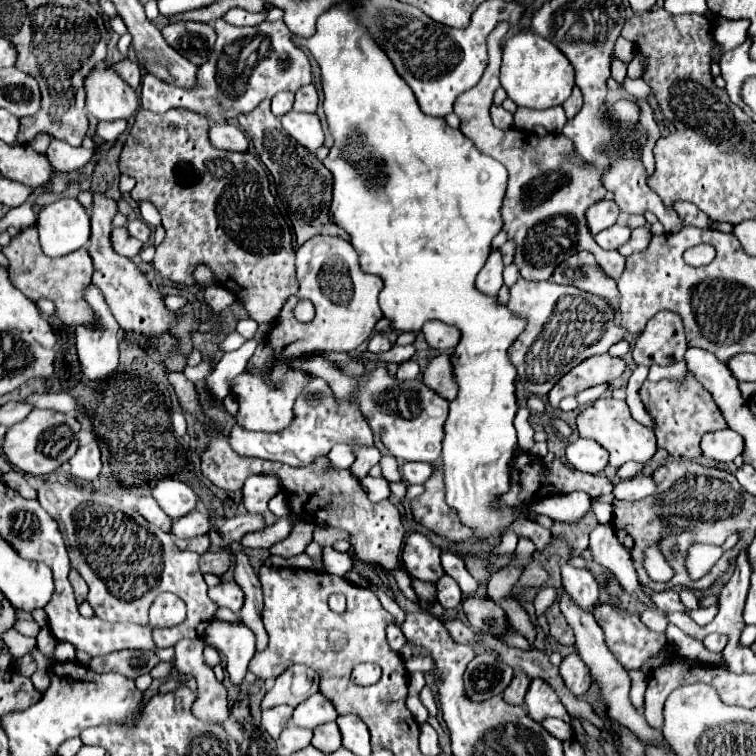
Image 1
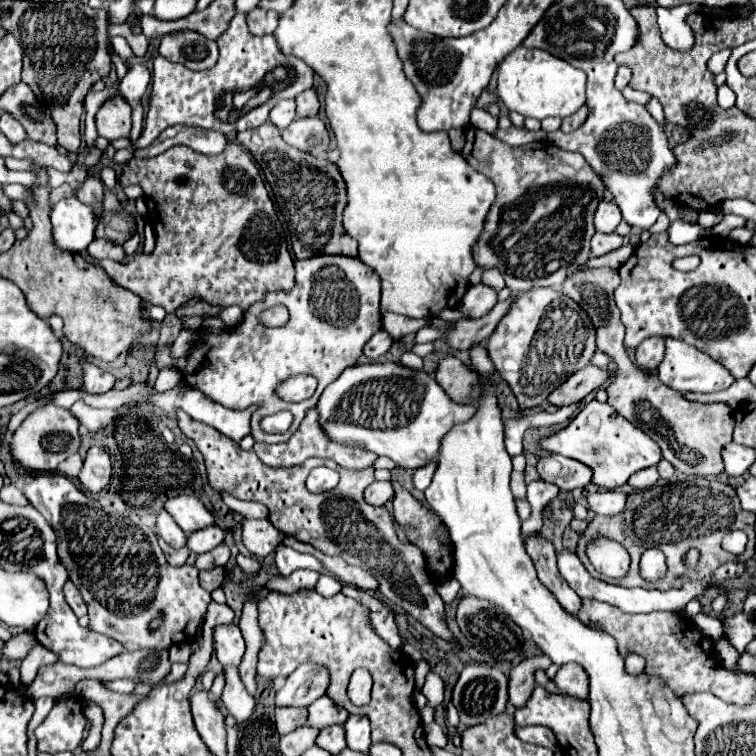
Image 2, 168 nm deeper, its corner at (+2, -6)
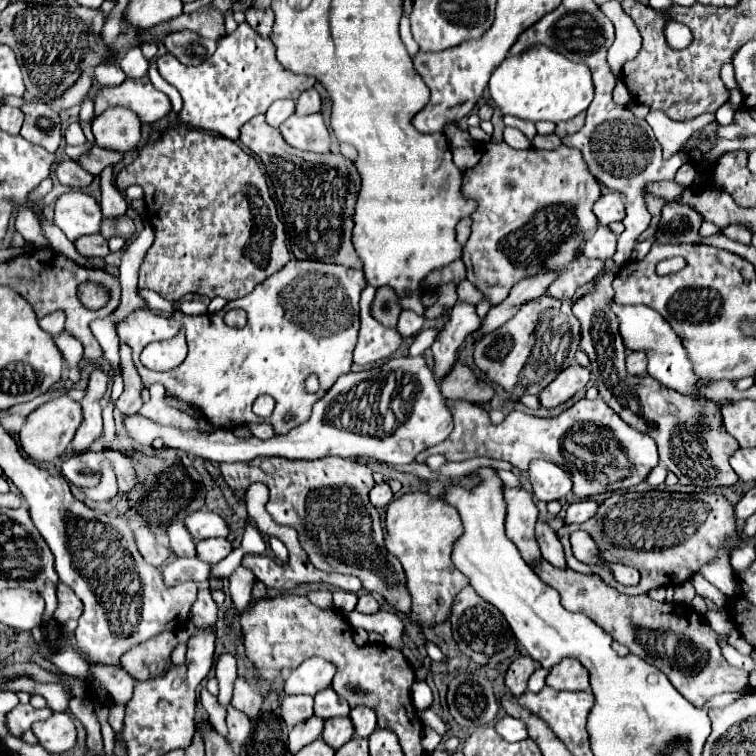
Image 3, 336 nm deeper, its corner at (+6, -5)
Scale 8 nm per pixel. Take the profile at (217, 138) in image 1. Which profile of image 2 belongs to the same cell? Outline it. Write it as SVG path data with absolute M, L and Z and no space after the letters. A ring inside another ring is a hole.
M170 126L160 136L144 150L136 150L134 158L152 158L158 156L160 152L184 144L200 154L220 154L226 146L226 136L220 132L204 130L204 128L190 128L190 126Z

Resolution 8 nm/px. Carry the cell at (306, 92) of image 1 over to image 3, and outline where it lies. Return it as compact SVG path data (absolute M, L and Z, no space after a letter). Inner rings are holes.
M312 87L308 91L304 91L298 101L296 101L296 115L312 115L320 111L320 95L318 91Z

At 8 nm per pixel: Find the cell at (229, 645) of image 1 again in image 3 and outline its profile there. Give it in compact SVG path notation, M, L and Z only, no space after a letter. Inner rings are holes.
M232 705L226 707L226 723L228 723L228 741L230 743L244 743L250 735L250 719L244 717L238 709L232 709Z

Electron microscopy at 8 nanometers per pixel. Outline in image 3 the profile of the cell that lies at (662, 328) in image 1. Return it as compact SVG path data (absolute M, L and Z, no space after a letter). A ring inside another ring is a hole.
M636 351L636 353L630 353L626 357L626 367L632 375L644 375L646 373L646 365L648 365L648 357L644 357L644 353Z

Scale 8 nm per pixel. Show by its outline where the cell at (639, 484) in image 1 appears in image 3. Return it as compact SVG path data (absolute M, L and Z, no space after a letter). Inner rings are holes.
M580 499L576 503L570 503L566 509L566 523L584 523L596 515L596 507L600 507L594 499Z

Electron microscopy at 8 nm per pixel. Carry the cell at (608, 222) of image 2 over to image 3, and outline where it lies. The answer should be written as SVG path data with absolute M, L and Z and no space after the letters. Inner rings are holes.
M604 193L596 203L594 203L594 215L598 217L600 225L610 225L614 221L624 219L624 201L620 193Z

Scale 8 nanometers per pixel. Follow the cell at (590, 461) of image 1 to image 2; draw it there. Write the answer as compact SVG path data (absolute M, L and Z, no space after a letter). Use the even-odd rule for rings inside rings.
M548 454L538 460L538 476L568 492L574 488L584 488L590 482L592 472L582 462L558 454Z

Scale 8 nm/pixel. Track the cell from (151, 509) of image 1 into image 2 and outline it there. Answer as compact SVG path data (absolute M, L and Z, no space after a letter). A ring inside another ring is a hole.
M162 510L158 514L156 522L158 522L158 534L166 540L166 544L170 544L172 548L186 546L186 534L182 532L182 528L174 522L174 518L166 510Z

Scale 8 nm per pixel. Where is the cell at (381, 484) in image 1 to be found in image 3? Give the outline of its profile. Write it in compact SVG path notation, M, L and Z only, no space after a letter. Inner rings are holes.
M388 483L374 485L374 489L370 491L370 501L372 501L372 505L374 505L376 509L380 509L380 507L386 507L386 505L392 501L392 497L394 497L394 493L390 491Z

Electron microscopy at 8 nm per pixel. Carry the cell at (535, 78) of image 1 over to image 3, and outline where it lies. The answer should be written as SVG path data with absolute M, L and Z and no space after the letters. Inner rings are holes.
M536 45L520 55L506 57L494 71L488 83L492 101L500 107L502 115L514 115L528 121L568 121L578 113L586 111L594 89L590 69L584 63L572 63L560 53Z

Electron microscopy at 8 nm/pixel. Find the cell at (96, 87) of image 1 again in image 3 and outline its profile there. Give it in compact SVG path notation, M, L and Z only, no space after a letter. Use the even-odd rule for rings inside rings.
M112 107L100 113L92 121L92 133L96 137L96 145L122 153L134 149L142 137L138 115L124 107Z

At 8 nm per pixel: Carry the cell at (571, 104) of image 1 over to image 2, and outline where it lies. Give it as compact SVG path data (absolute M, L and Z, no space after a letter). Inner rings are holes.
M582 106L576 114L572 114L572 116L568 116L568 118L564 118L562 120L562 132L572 132L572 130L576 130L576 128L580 128L582 124L584 124L584 120L586 120L586 116L588 116L588 108L586 106Z

